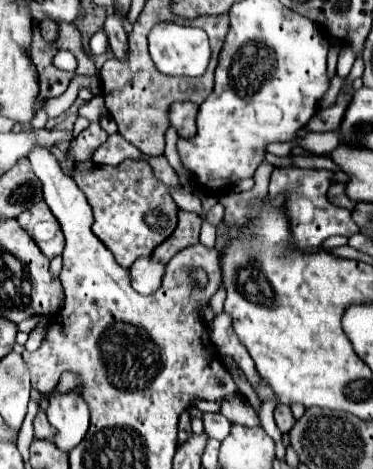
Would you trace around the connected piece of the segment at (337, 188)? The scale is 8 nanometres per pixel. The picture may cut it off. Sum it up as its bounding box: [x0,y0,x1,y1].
[327,183,355,211]

